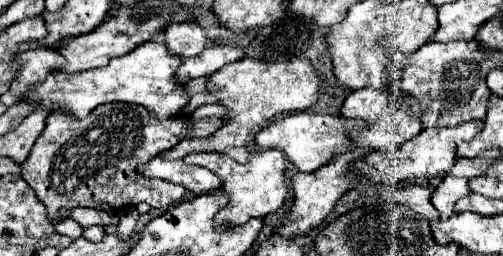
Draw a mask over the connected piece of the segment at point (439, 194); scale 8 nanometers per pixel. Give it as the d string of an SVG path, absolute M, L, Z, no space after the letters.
M469 161L469 167L467 167L467 177L461 177L461 175L453 175L453 173L447 173L441 183L437 185L437 189L433 191L431 195L431 203L435 205L435 209L439 211L439 215L443 219L449 219L453 215L453 205L469 195L469 185L467 185L467 179L469 177L475 177L475 175L481 175L481 169L477 169L471 161Z

